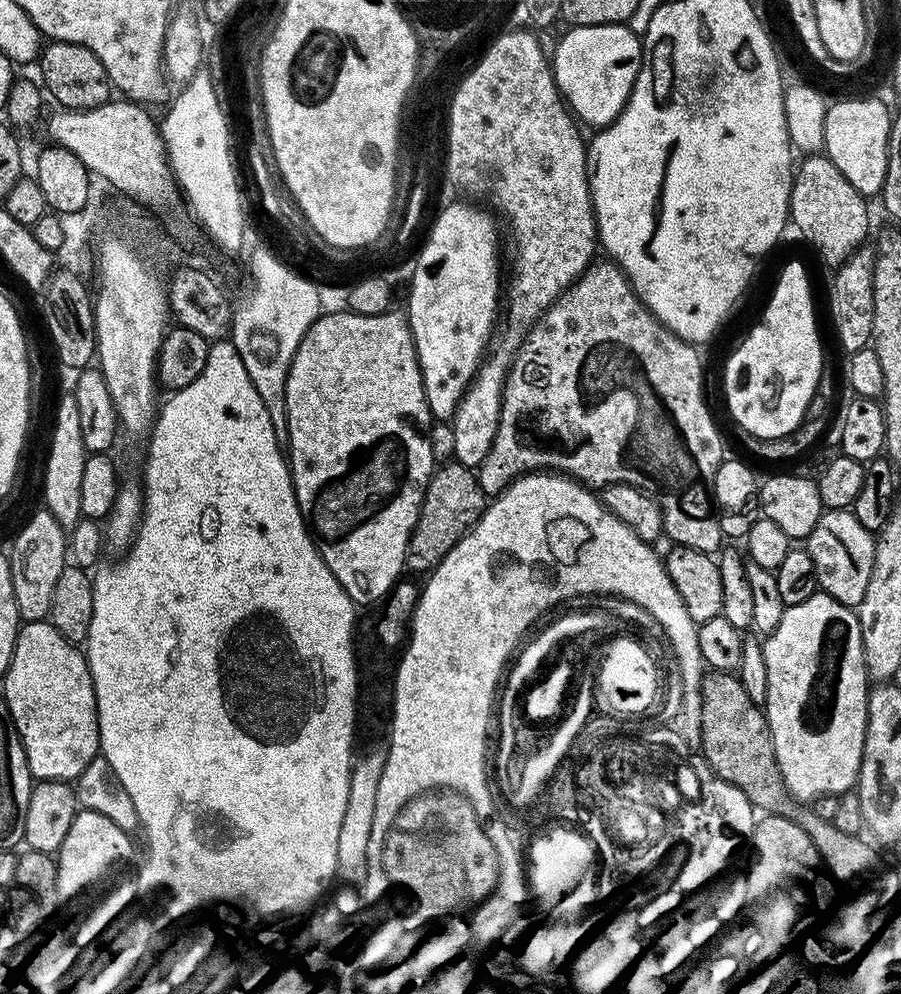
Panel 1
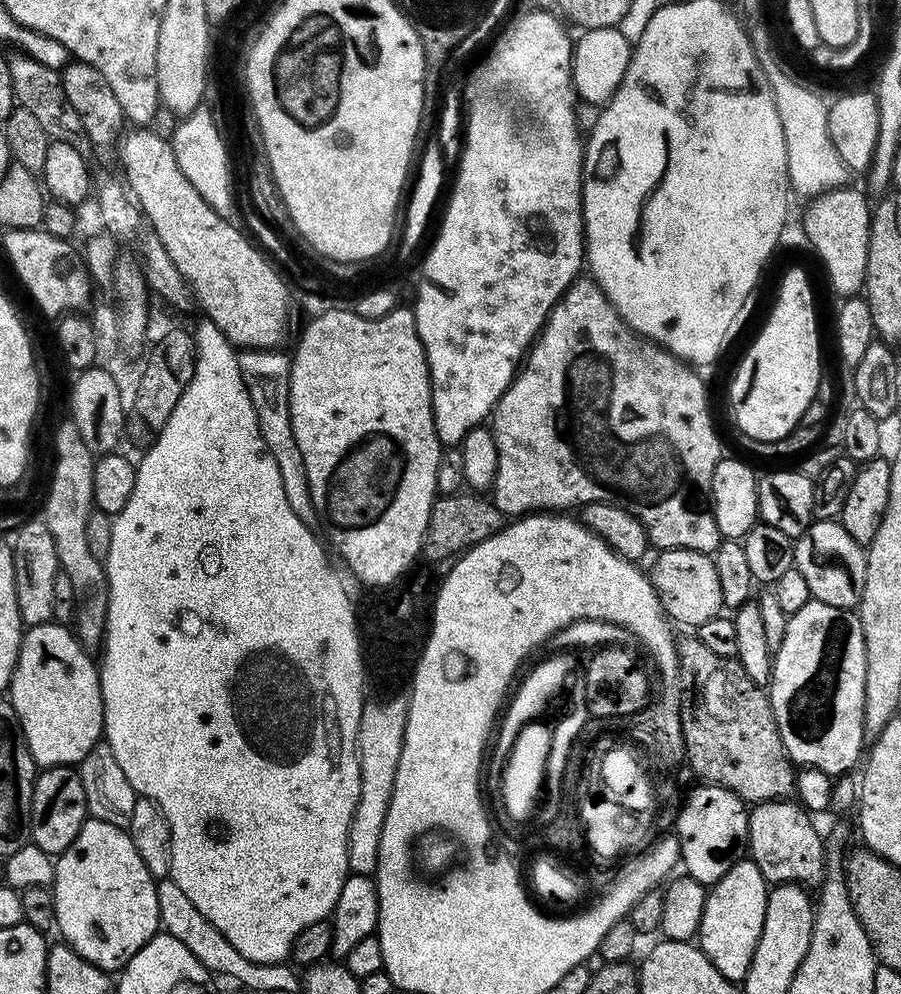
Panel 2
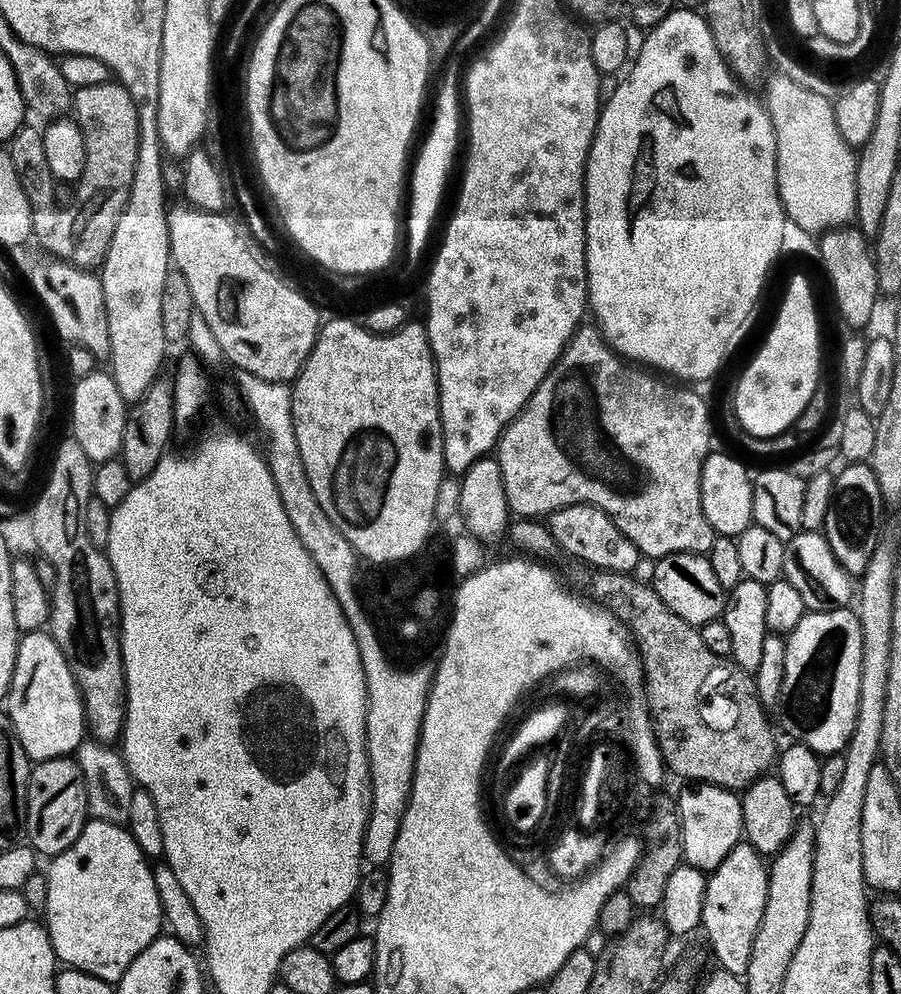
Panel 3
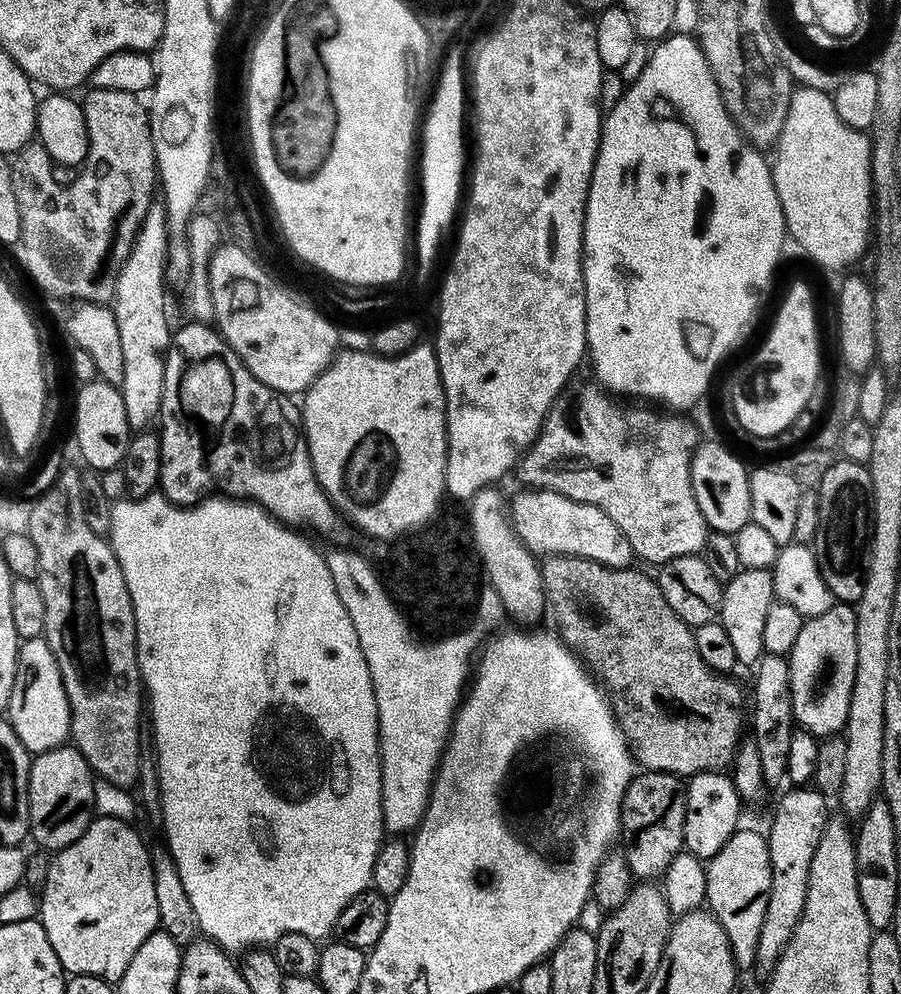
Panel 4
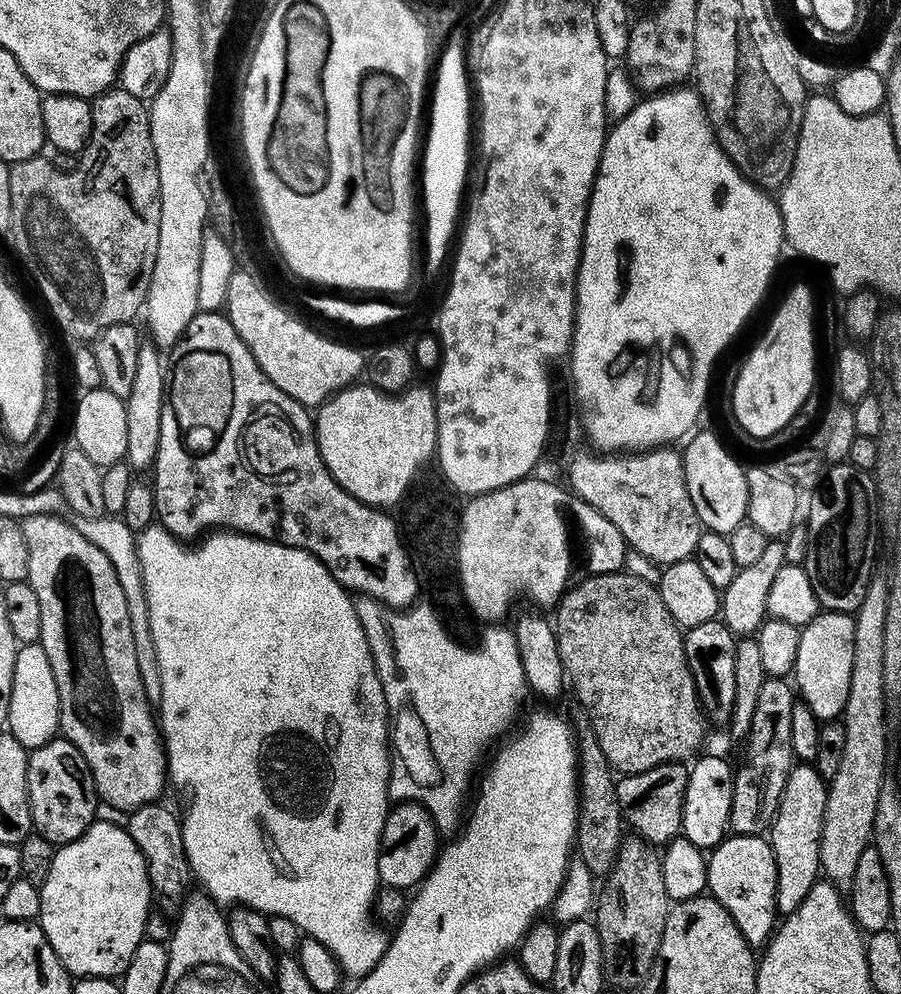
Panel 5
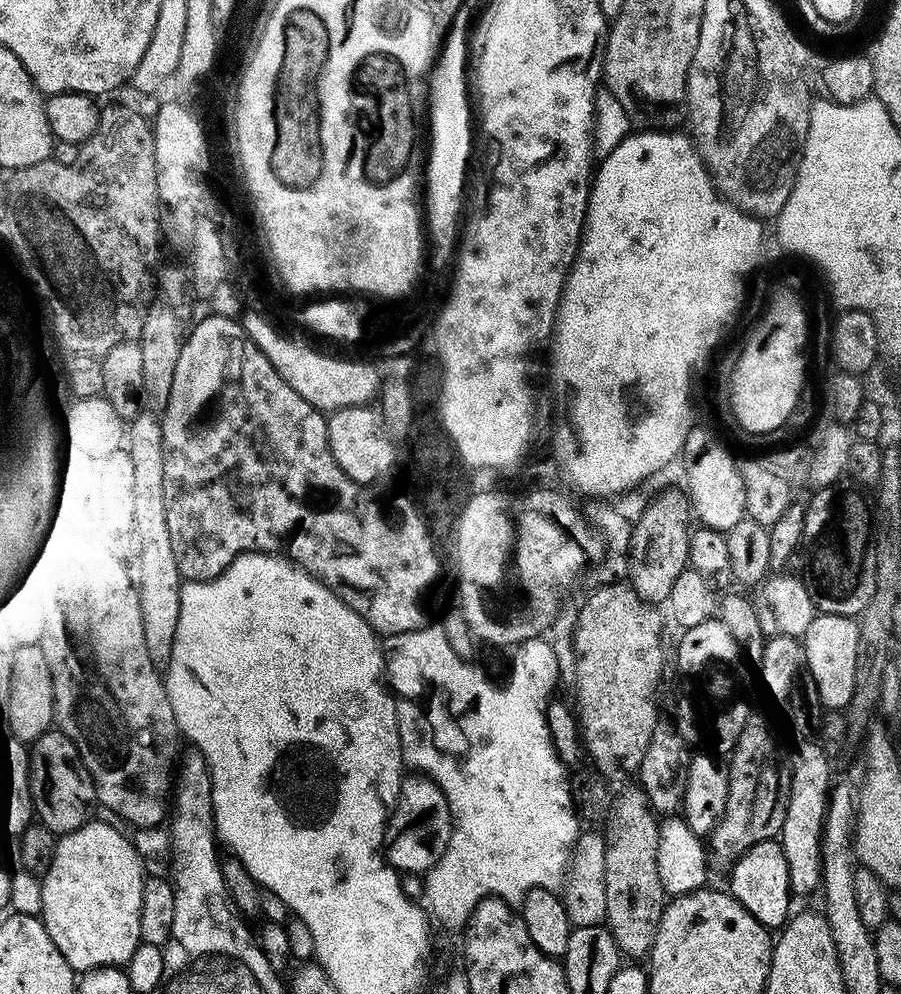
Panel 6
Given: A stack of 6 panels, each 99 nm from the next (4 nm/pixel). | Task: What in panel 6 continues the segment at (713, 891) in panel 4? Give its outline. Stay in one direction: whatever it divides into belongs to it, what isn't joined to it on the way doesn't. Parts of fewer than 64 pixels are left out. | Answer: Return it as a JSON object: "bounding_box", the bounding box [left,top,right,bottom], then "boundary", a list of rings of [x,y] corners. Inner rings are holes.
{"bounding_box":[726,838,794,930],"boundary":[[[773,838],[766,842],[758,842],[758,846],[750,846],[746,854],[742,854],[730,869],[732,877],[726,885],[727,891],[758,922],[762,922],[769,930],[779,930],[789,919],[788,907],[794,903],[792,887],[790,886],[790,866],[786,866],[786,854],[782,854],[779,839]]]}

